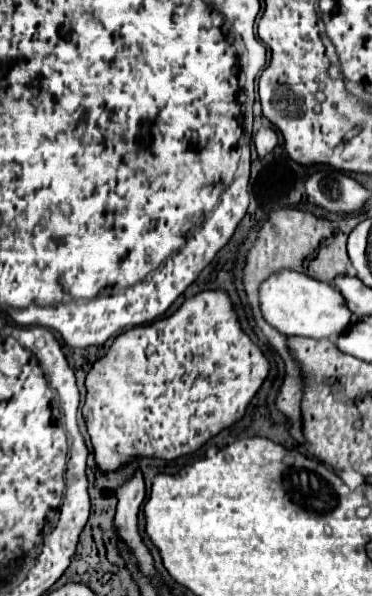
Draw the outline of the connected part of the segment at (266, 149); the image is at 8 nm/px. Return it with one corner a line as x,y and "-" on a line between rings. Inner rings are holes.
261,126
253,138
255,142
255,150
257,154
263,158
265,154
269,154
275,146
277,146
277,132
271,126

